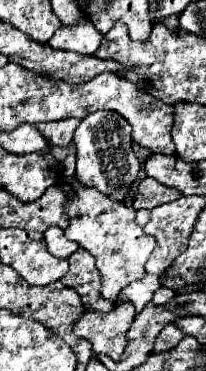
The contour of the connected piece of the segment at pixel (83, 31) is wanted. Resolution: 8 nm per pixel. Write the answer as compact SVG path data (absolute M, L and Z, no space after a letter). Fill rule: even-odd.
M80 19L80 23L74 27L62 25L52 37L52 41L48 41L48 45L52 45L52 49L76 51L80 55L93 56L102 38L103 36L88 19Z

